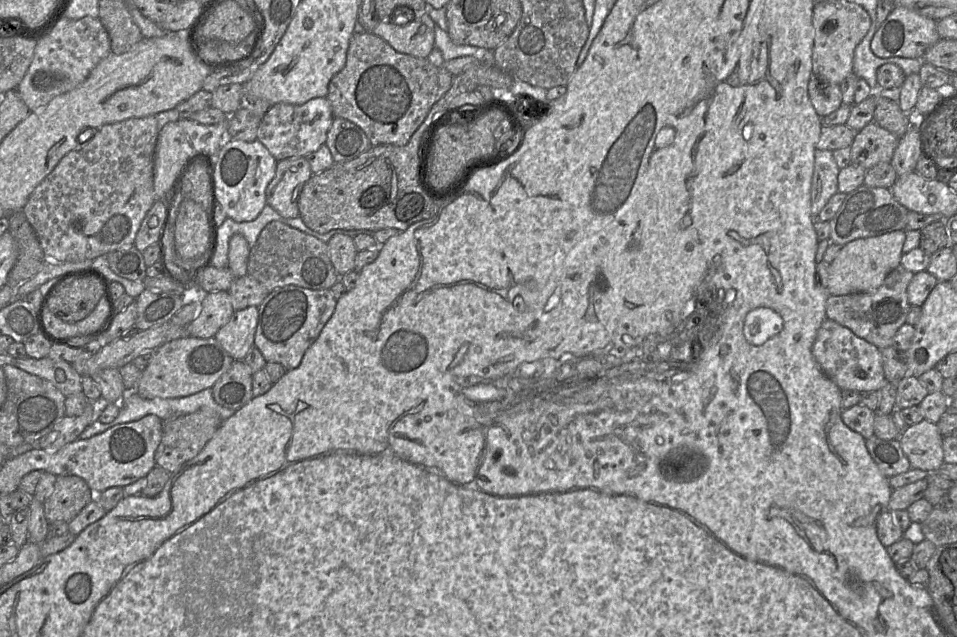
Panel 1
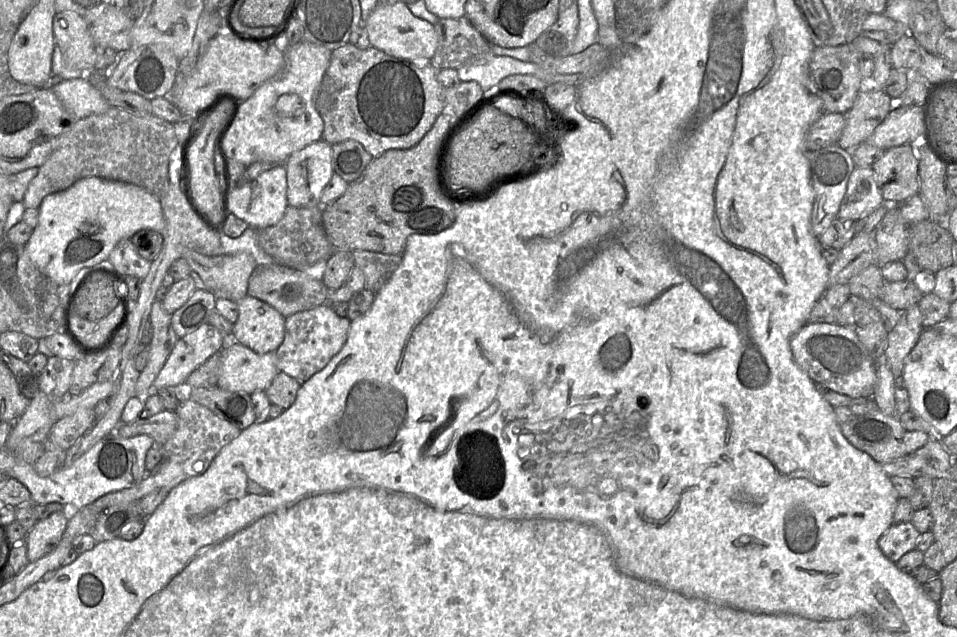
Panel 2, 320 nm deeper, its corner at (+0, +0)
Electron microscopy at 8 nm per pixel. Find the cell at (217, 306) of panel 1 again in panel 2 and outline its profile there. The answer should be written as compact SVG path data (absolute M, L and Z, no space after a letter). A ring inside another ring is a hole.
M209 323L179 338L150 386L149 394L157 394L163 387L181 386L194 370L219 353L225 345L223 335Z

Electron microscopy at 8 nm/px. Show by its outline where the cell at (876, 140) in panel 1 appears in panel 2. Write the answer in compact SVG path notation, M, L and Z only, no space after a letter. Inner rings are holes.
M903 144L883 151L871 168L884 203L900 204L919 194L918 165L915 144Z

